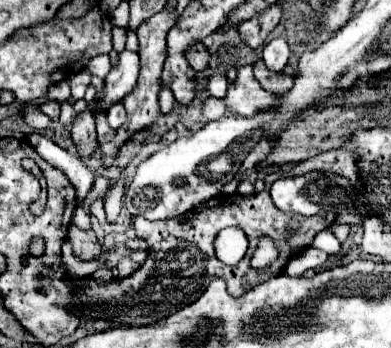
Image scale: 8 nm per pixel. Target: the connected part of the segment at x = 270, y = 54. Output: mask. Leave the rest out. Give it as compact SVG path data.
M280 37L272 39L262 49L262 59L264 59L266 67L270 67L270 71L276 71L276 73L280 73L282 67L288 63L288 55L290 55L288 43Z

